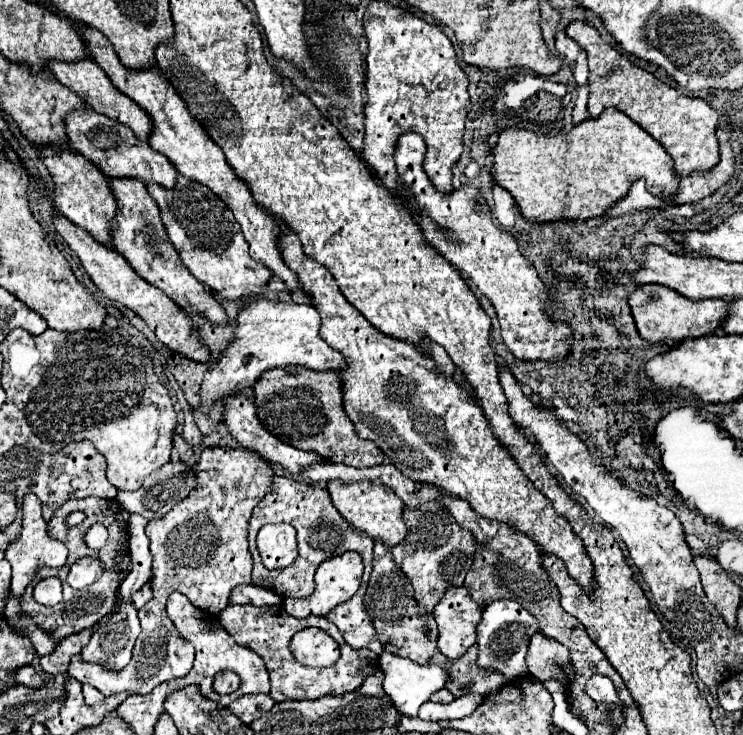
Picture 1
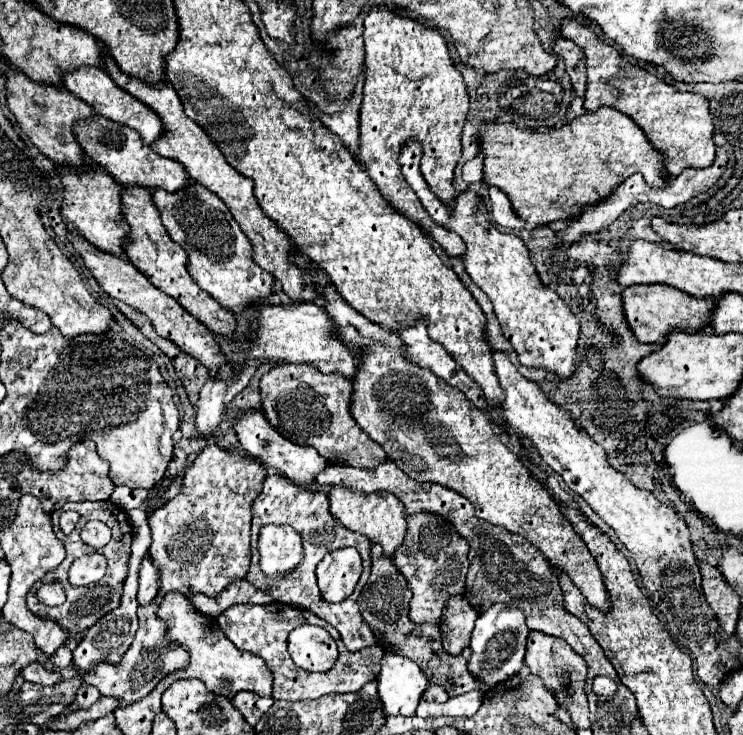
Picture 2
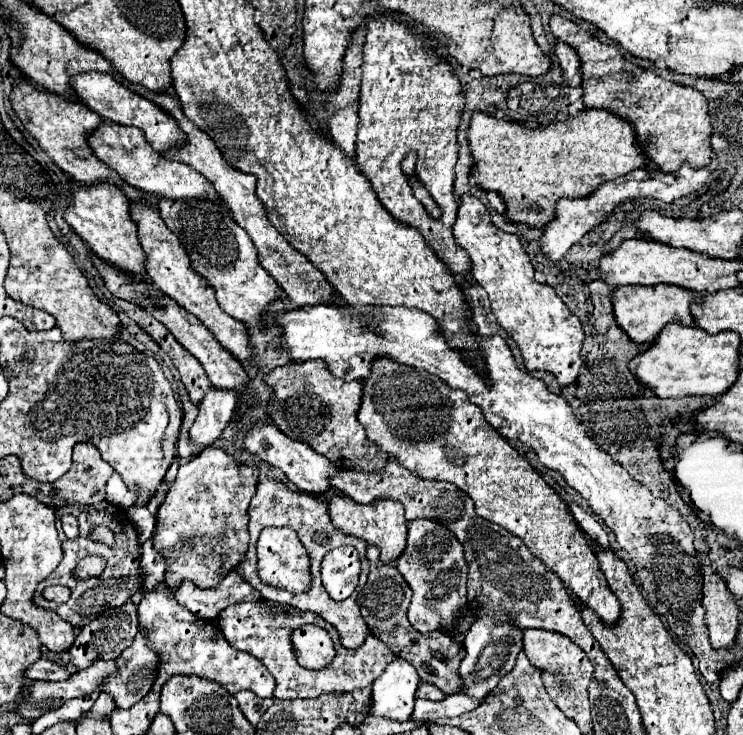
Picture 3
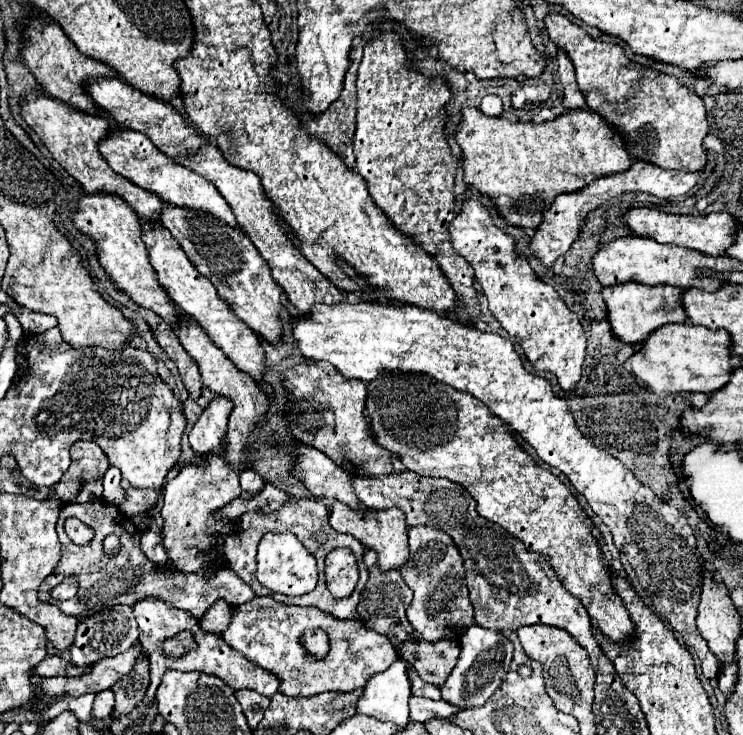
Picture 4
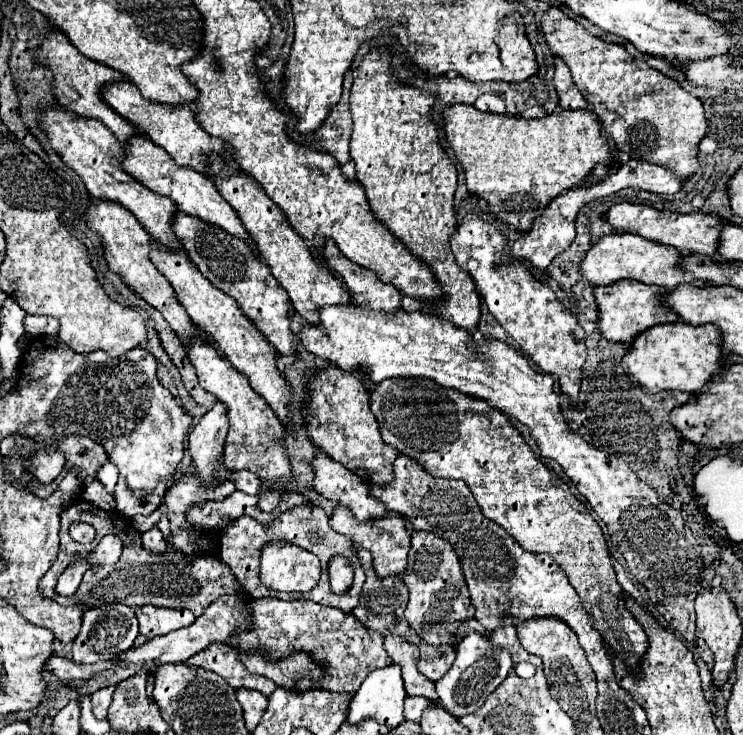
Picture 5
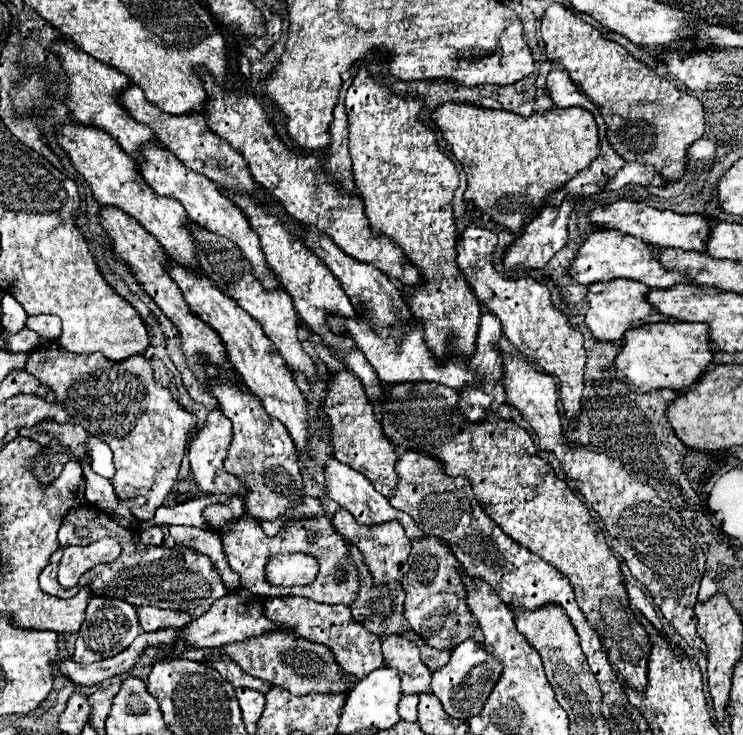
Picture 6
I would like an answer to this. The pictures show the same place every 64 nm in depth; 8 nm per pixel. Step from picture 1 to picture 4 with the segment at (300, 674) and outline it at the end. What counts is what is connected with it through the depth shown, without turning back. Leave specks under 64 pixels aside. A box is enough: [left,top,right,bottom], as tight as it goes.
[224,596,398,696]

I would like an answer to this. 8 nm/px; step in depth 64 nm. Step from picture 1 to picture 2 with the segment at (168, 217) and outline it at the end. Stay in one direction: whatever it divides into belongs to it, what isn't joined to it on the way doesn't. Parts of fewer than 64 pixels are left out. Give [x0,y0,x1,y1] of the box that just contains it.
[152,184,274,314]

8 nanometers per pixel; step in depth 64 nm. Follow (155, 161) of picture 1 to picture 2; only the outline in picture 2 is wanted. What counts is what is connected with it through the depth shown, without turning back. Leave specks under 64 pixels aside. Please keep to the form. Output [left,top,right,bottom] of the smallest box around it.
[74,116,194,192]

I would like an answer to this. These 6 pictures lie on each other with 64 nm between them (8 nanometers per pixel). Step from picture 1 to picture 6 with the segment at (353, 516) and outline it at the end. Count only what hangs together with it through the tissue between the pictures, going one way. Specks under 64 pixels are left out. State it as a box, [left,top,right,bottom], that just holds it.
[332,508,410,584]

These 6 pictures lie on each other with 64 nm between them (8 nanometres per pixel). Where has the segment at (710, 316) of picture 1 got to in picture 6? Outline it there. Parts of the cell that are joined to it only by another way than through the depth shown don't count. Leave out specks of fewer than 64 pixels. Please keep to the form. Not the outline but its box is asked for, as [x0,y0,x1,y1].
[586,278,668,342]

